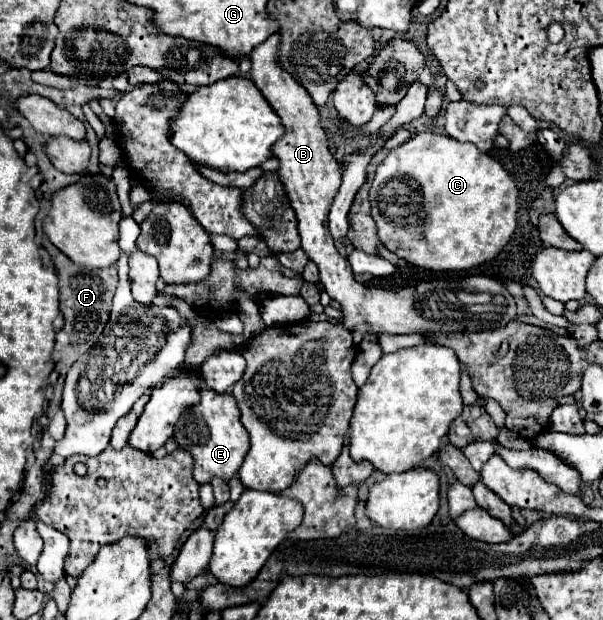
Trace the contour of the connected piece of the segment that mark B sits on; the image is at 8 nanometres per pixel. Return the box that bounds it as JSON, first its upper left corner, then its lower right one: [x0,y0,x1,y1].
[252,35,516,345]

